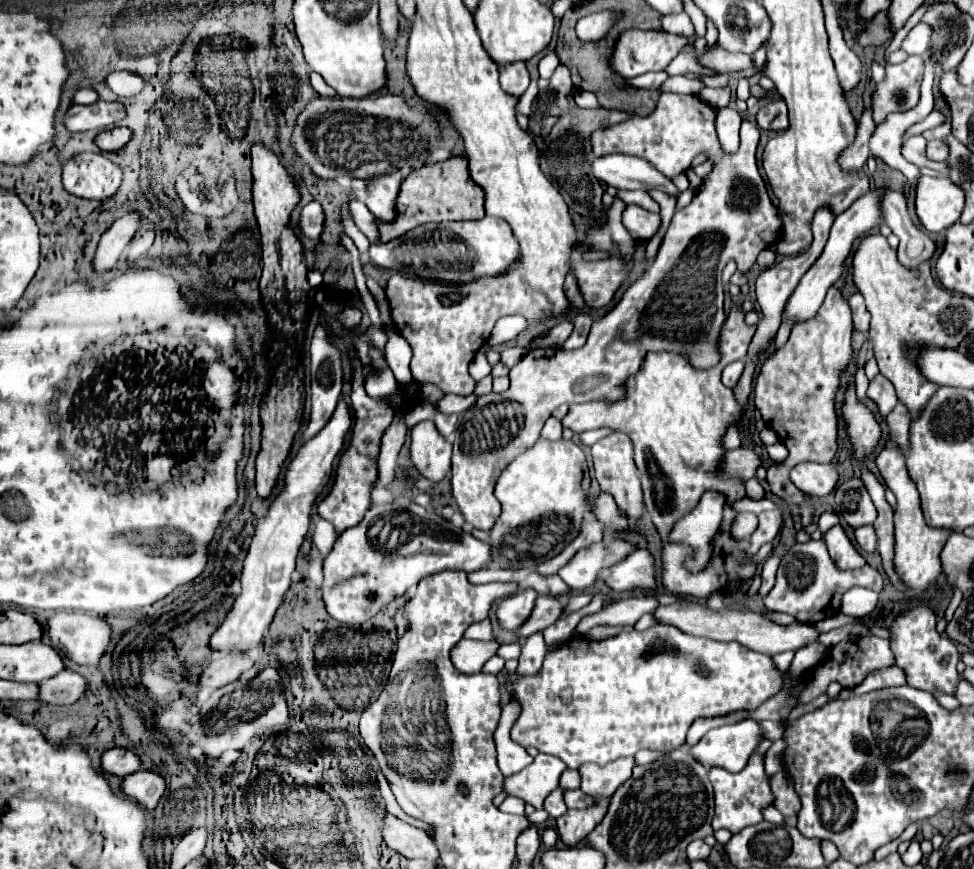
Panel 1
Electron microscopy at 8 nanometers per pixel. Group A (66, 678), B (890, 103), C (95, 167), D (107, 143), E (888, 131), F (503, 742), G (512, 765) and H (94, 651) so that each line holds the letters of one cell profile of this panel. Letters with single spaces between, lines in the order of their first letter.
A
B
C
D
E
F G
H

